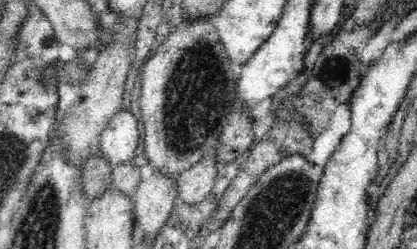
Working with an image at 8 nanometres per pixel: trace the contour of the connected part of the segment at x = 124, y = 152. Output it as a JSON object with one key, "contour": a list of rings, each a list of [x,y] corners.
{"contour":[[[118,111],[102,131],[98,147],[102,149],[102,155],[115,166],[129,162],[136,155],[138,140],[140,132],[136,116],[130,112]]]}

